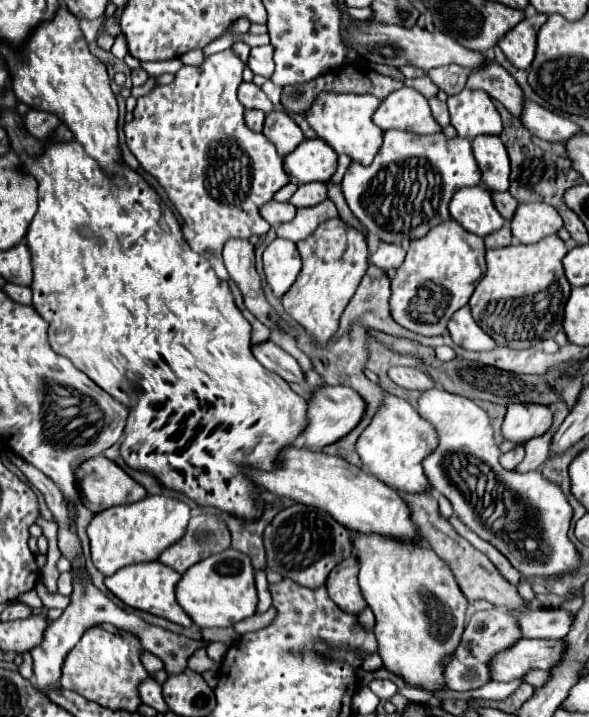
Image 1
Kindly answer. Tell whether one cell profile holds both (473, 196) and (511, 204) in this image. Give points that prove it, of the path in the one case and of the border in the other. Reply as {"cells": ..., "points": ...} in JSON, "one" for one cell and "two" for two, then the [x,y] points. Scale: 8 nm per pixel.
{"cells":"two","points":[[491,192],[491,197],[493,203],[495,204],[495,207],[497,208],[497,211],[499,211],[499,213],[503,215],[507,223]]}

